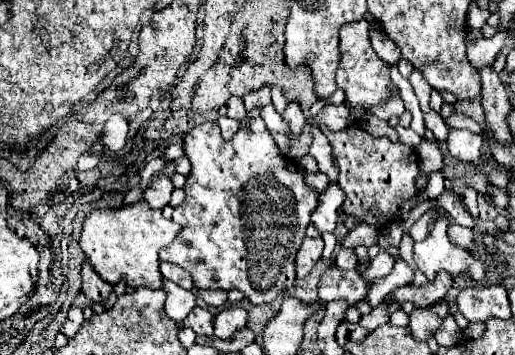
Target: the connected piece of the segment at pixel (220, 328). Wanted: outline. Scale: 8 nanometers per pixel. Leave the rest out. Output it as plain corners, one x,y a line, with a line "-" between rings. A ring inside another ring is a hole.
231,306
221,310
215,316
215,338
231,338
237,330
245,328
247,324
247,312
239,306

